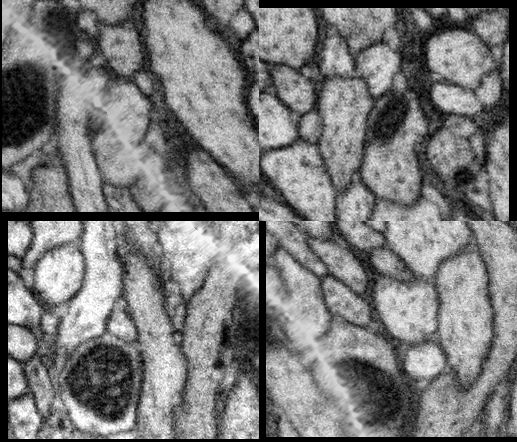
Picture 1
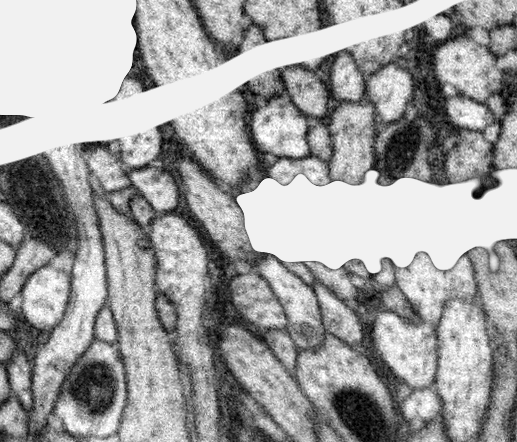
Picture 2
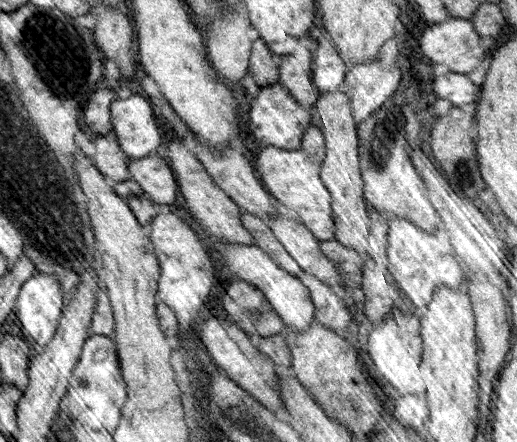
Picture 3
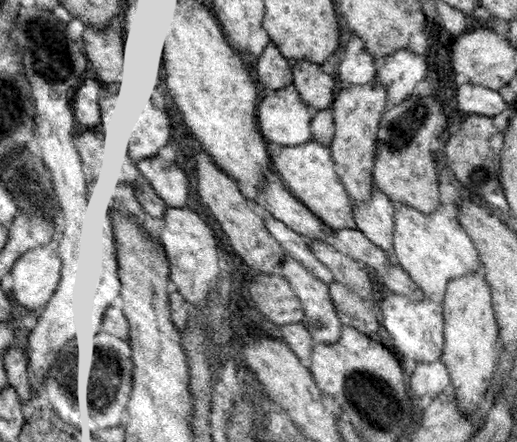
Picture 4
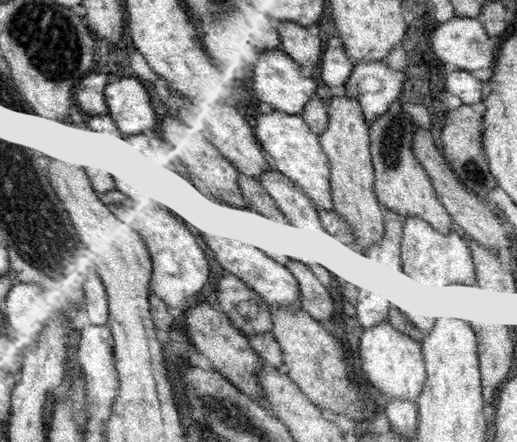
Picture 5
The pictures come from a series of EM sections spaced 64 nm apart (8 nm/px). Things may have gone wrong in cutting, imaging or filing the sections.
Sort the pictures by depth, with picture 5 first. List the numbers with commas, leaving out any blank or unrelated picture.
5, 3, 2, 4, 1

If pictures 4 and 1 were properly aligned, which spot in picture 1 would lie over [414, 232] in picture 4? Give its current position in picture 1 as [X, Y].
[410, 221]

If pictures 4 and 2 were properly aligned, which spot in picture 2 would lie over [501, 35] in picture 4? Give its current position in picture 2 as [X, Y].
[485, 42]

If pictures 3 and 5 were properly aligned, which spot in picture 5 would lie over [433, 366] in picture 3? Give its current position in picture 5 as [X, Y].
[438, 383]

